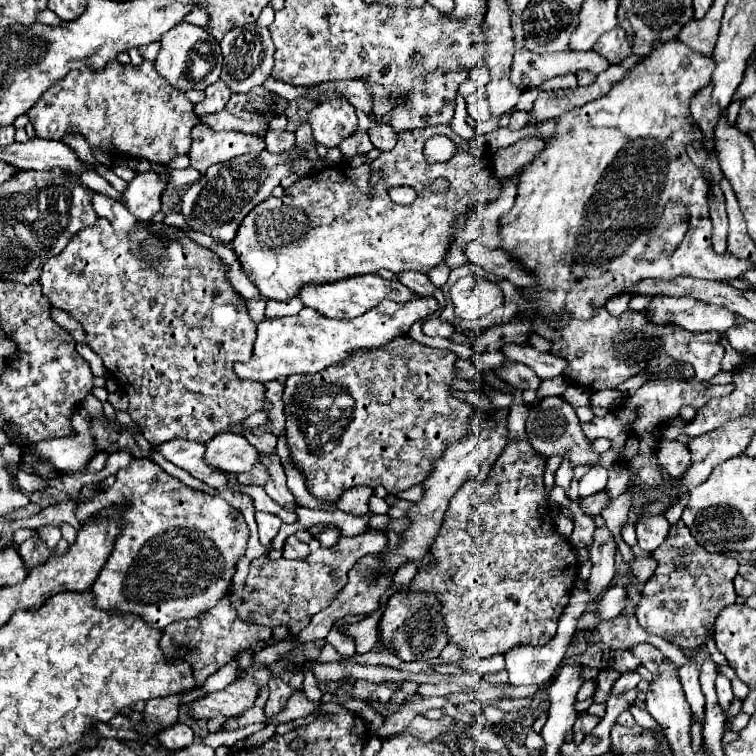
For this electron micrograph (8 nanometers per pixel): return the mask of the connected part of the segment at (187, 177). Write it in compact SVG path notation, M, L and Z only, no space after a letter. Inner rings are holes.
M186 168L186 170L172 170L172 186L188 186L194 184L196 180L200 180L200 172L196 168Z

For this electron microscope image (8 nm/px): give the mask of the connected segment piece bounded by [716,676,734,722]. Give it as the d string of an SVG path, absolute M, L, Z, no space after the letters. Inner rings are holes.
M718 676L718 678L716 678L716 692L718 692L720 708L724 710L724 714L726 714L728 722L730 722L732 718L730 718L728 708L730 708L730 702L732 702L732 698L734 698L734 694L732 694L732 686L730 686L730 680L728 680L728 678L724 678L724 676Z

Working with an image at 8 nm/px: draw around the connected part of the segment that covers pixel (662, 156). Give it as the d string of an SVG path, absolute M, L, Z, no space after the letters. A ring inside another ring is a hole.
M676 38L668 44L656 44L656 48L652 50L652 54L642 62L638 64L630 76L626 76L620 84L612 86L612 90L608 92L608 96L602 96L600 100L592 100L592 104L586 104L584 108L576 108L572 112L566 112L564 116L558 118L558 128L556 128L556 134L554 134L554 140L546 144L546 148L530 162L526 164L520 174L518 174L518 196L516 196L516 204L514 208L504 214L500 218L500 226L502 226L502 244L500 248L502 250L508 250L512 256L518 256L518 260L530 270L536 274L538 278L538 288L534 290L524 290L530 298L538 298L540 300L540 306L536 312L530 312L526 318L520 318L520 320L512 320L508 324L502 324L499 326L492 326L484 332L479 332L474 341L474 360L476 360L476 368L478 370L494 370L498 368L502 362L506 362L504 354L502 354L502 344L508 344L508 342L516 342L516 344L522 344L526 342L526 334L532 332L530 330L530 318L534 314L542 314L544 318L550 320L550 326L554 326L556 322L552 322L552 318L556 316L564 316L564 320L568 320L570 314L574 314L574 318L580 318L580 320L586 320L588 316L592 316L592 312L600 306L606 304L608 298L614 298L614 296L620 296L624 292L630 292L630 286L642 278L670 278L672 276L694 276L694 278L706 278L706 280L732 280L732 278L740 278L742 272L746 272L748 268L752 268L752 264L748 260L740 260L736 256L730 256L730 254L724 254L724 256L718 256L714 250L712 250L712 242L710 242L710 234L712 234L712 224L710 224L710 218L708 218L708 182L702 178L702 172L690 164L690 158L686 154L686 144L694 144L696 148L700 146L702 142L702 132L696 130L696 126L690 124L690 112L688 112L688 104L690 104L690 98L694 96L696 90L704 88L706 84L710 84L710 76L712 76L712 58L706 58L690 48L686 48L682 42L678 42ZM666 202L684 202L686 204L686 210L688 210L688 230L682 238L682 242L676 246L676 250L670 254L662 254L660 258L654 258L654 260L642 260L642 250L646 248L650 236L652 236L652 230L656 228L656 220L662 216L664 208L666 208Z

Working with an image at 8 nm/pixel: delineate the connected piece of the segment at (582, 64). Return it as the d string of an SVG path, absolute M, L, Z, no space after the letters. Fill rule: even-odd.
M514 14L512 16L512 30L514 30L514 46L516 46L516 52L514 52L514 60L512 60L512 72L510 72L510 80L512 84L516 84L518 88L522 90L532 90L532 88L540 88L542 82L554 78L554 76L560 76L560 74L578 74L580 70L588 70L592 74L600 74L602 70L606 70L610 64L608 60L604 60L598 52L594 50L586 50L586 52L552 52L552 54L536 54L536 52L530 52L524 48L524 30L520 26L522 22L522 14Z

